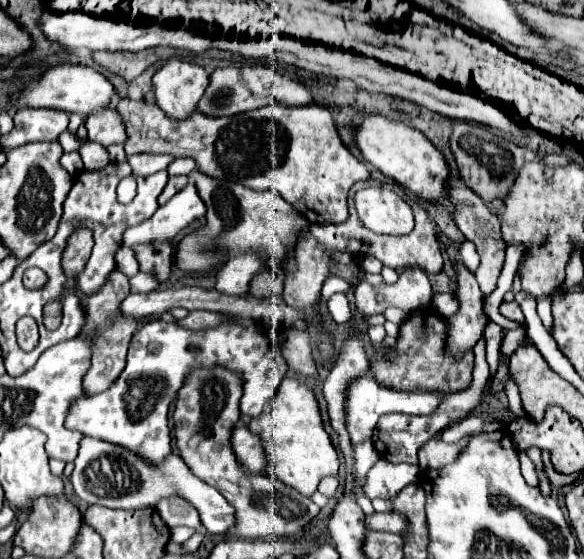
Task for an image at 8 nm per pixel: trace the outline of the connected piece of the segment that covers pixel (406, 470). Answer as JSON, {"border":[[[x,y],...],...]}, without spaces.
{"border":[[[380,459],[366,477],[366,485],[364,485],[364,493],[374,499],[374,497],[382,497],[382,499],[392,499],[402,487],[406,487],[408,483],[416,481],[420,475],[420,467],[418,465],[410,465],[410,463],[390,463]]]}

